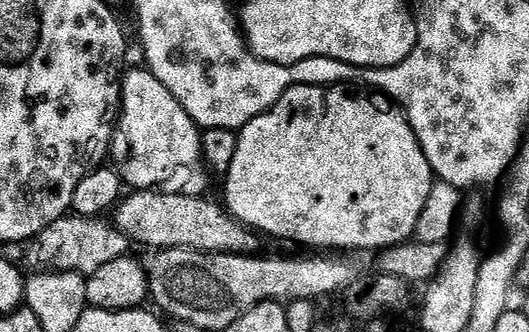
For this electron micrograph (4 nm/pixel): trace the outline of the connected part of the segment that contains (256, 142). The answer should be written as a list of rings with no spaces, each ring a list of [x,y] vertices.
[[[296,84],[267,112],[255,118],[239,129],[236,141],[238,150],[234,150],[234,162],[230,162],[230,170],[223,177],[224,197],[222,203],[239,224],[253,233],[265,232],[276,240],[289,240],[292,244],[305,244],[308,250],[336,250],[332,248],[376,248],[383,250],[393,248],[395,244],[407,244],[416,235],[418,217],[422,215],[422,206],[426,206],[426,198],[430,198],[430,190],[434,183],[432,167],[426,162],[426,154],[404,117],[400,105],[389,100],[387,96],[372,90],[369,96],[364,92],[355,92],[349,86],[321,86],[318,84]]]

